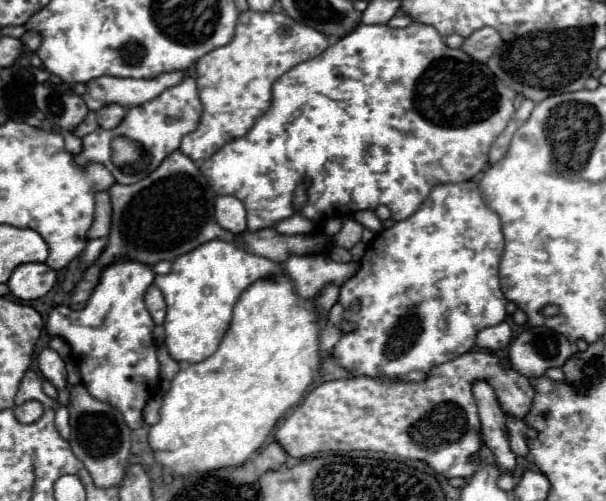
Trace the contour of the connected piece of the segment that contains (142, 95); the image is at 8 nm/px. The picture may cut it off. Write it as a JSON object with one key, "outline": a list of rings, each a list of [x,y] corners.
{"outline":[[[173,71],[173,73],[163,73],[155,79],[117,79],[117,77],[97,77],[97,79],[91,79],[87,83],[87,93],[83,95],[85,103],[89,109],[97,111],[109,103],[117,103],[117,105],[125,105],[127,109],[133,107],[133,105],[143,105],[145,101],[151,101],[153,97],[161,95],[165,89],[177,85],[181,79],[185,77],[183,71]]]}

